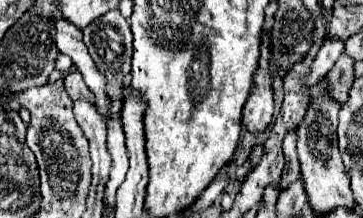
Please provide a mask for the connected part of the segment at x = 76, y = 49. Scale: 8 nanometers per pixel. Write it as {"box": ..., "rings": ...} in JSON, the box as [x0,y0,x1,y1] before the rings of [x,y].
{"box":[57,17,109,117],"rings":[[[57,17],[57,49],[73,59],[79,73],[83,75],[87,87],[95,95],[95,107],[103,117],[109,117],[109,97],[105,97],[105,73],[97,73],[97,65],[93,65],[89,51],[83,43],[83,31],[79,31],[75,25],[69,25],[63,17]]]}

